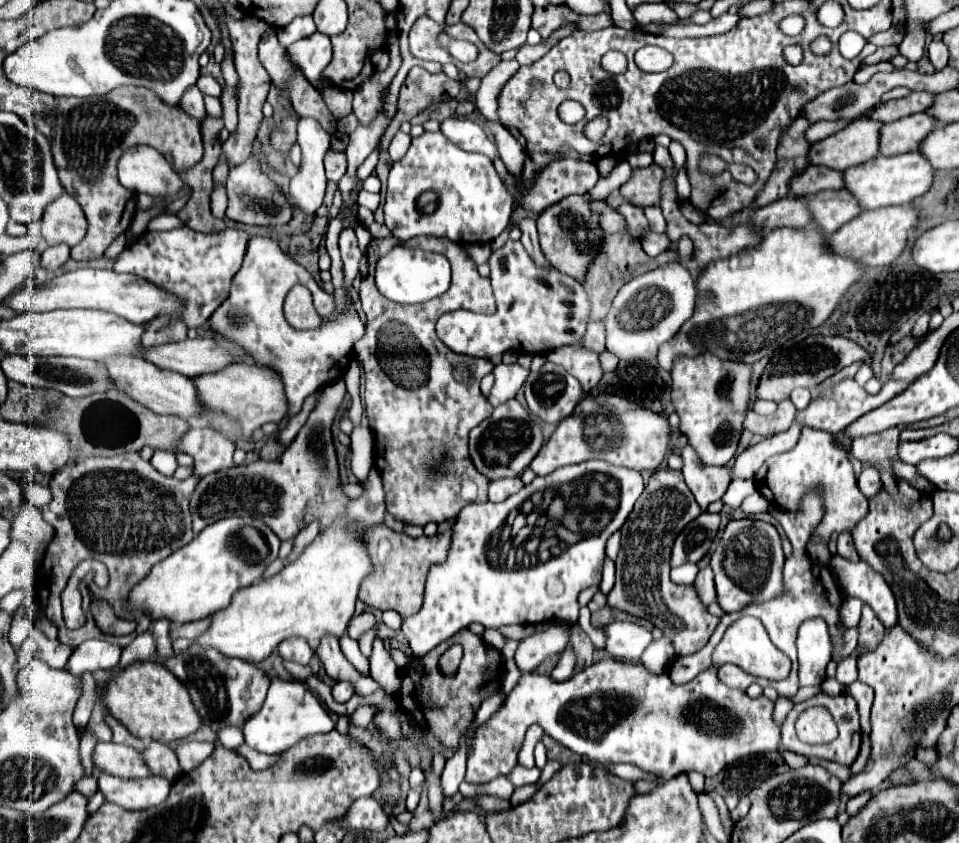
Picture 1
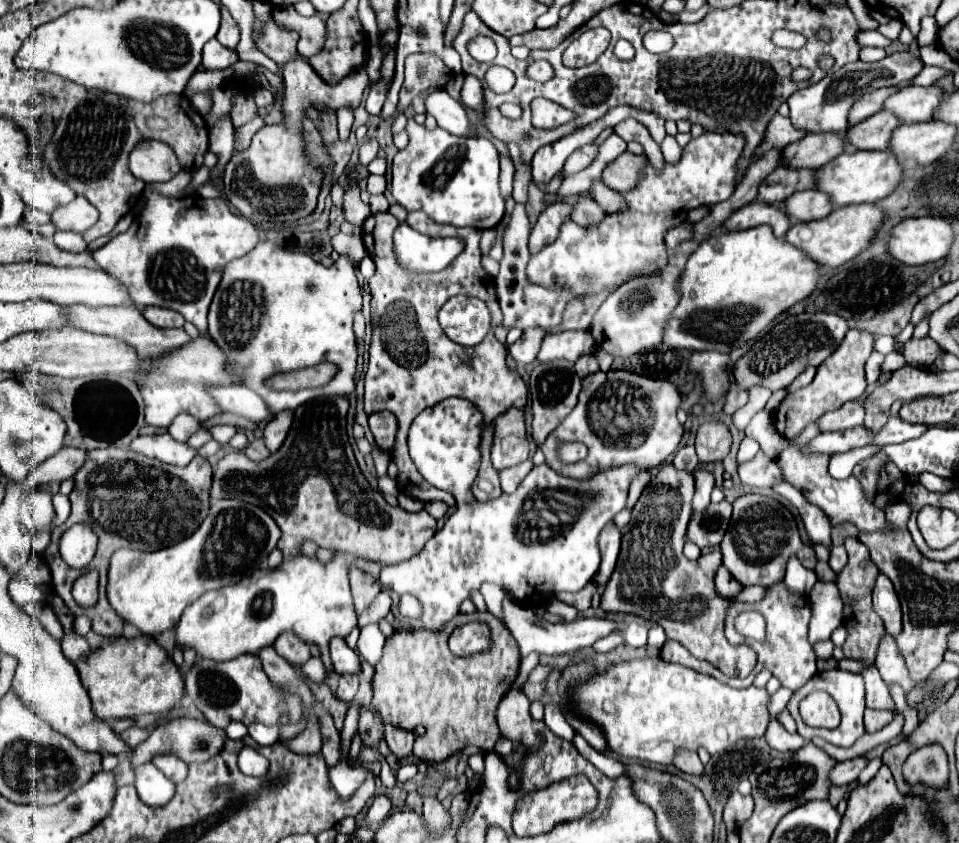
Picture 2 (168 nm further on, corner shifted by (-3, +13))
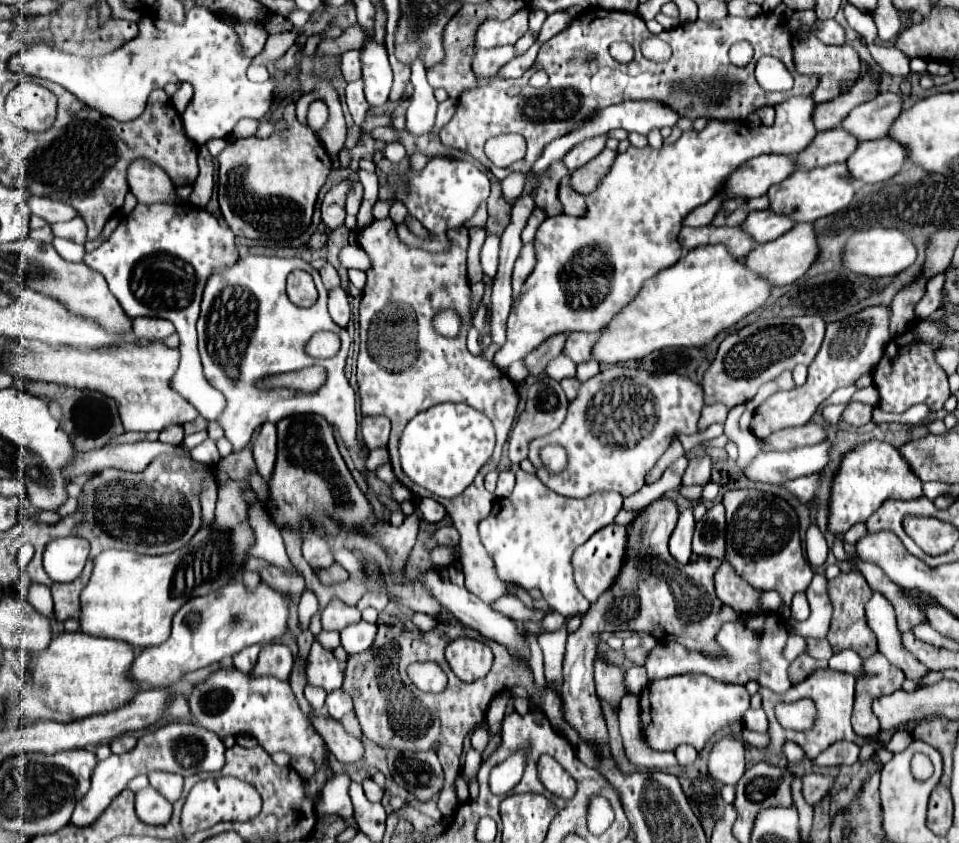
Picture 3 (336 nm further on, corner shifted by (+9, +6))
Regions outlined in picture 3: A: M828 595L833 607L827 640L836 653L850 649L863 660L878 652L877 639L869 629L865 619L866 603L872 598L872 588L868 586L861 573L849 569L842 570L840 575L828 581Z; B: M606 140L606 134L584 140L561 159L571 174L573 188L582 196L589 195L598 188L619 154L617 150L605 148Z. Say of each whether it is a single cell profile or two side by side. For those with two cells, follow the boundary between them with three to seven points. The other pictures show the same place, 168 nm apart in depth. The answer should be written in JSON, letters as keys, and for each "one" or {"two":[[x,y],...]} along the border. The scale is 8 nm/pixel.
{"A":"one","B":{"two":[[604,147],[597,155],[575,169],[571,174]]}}

